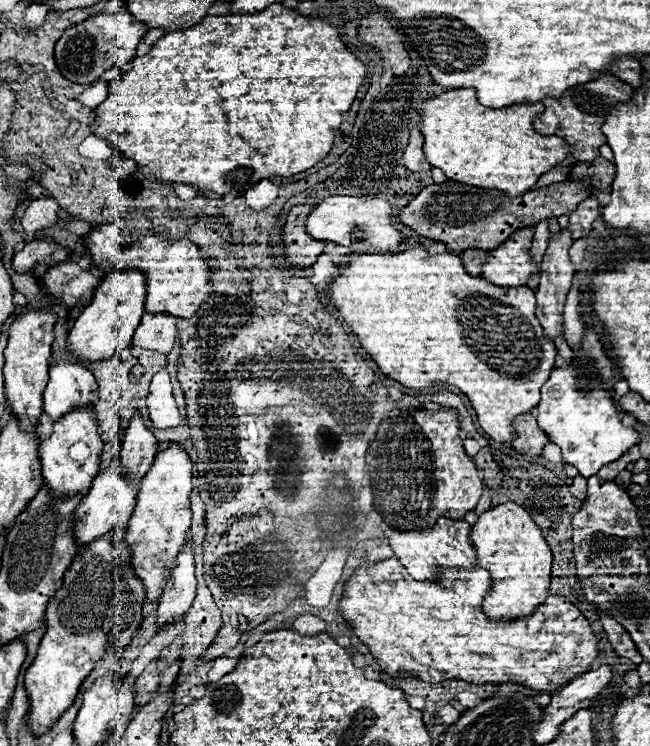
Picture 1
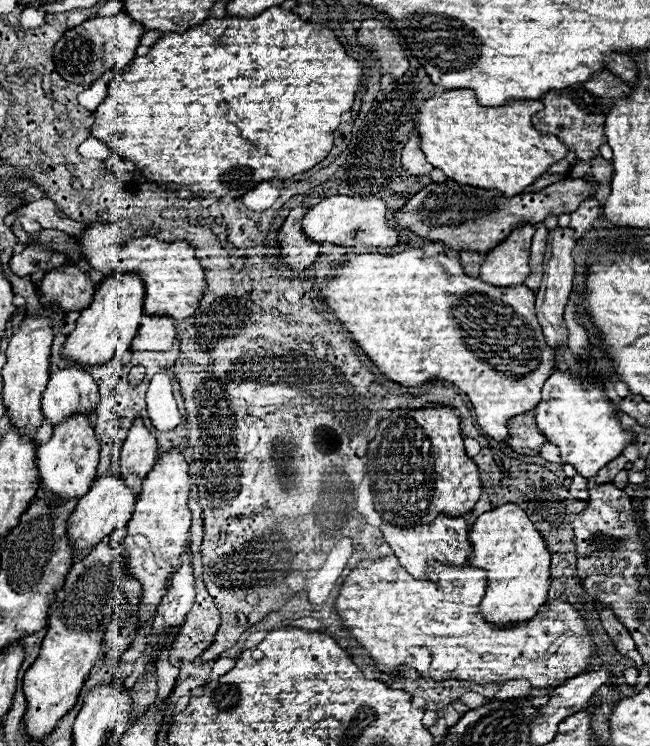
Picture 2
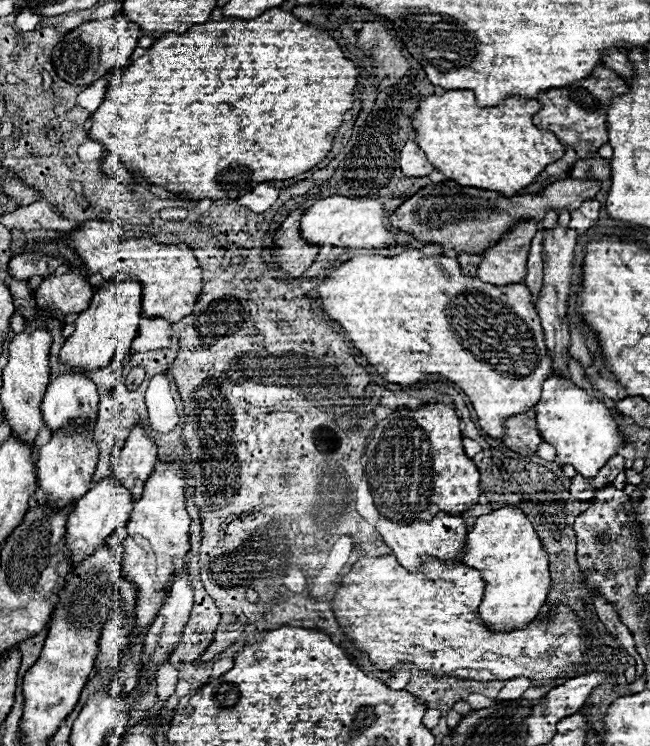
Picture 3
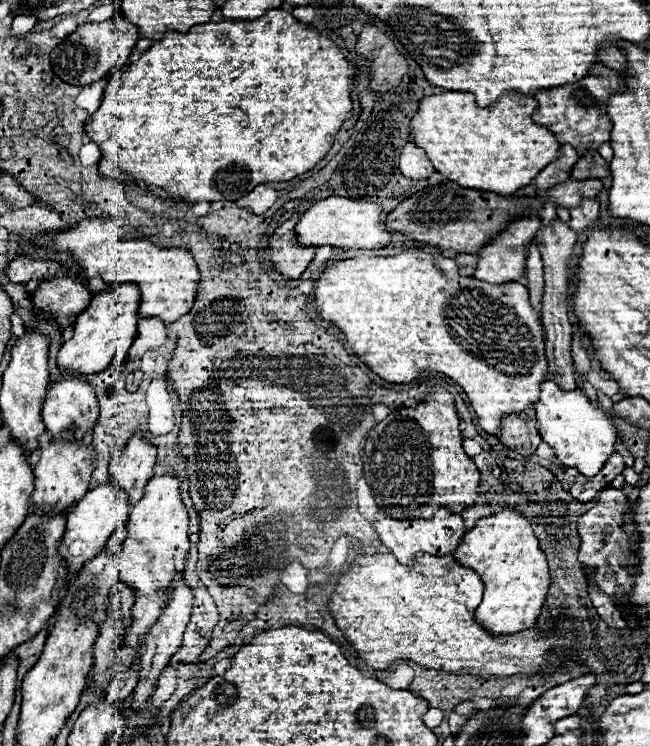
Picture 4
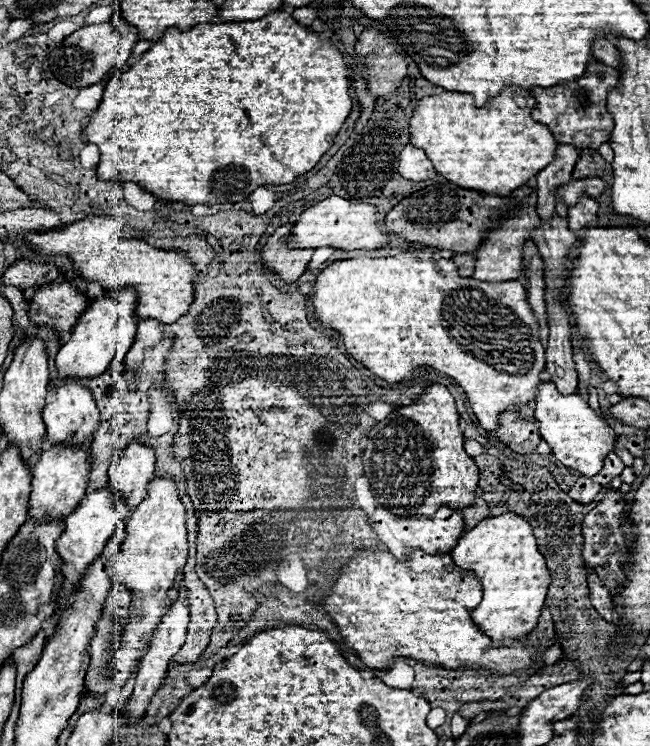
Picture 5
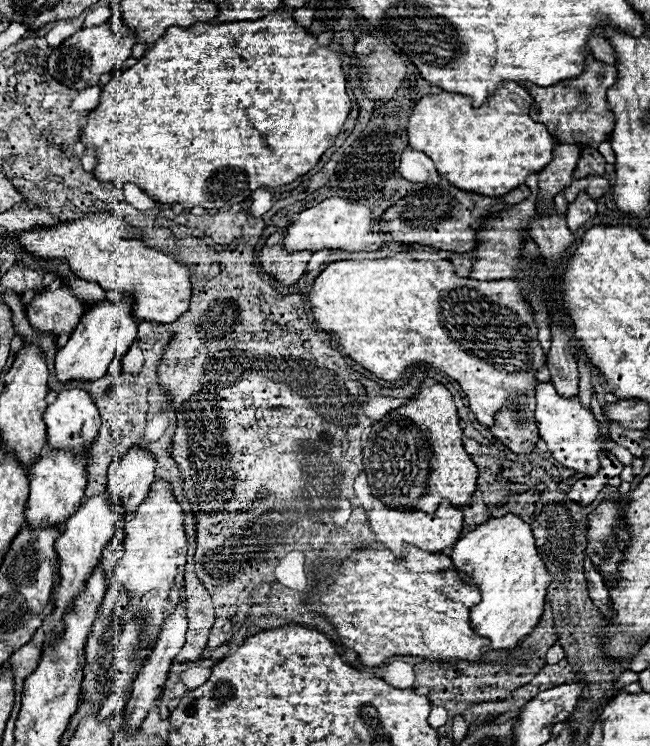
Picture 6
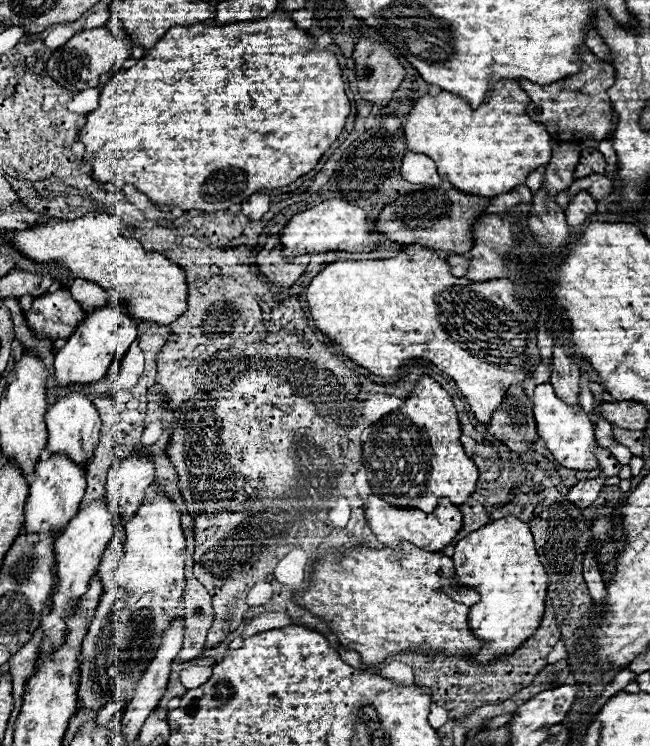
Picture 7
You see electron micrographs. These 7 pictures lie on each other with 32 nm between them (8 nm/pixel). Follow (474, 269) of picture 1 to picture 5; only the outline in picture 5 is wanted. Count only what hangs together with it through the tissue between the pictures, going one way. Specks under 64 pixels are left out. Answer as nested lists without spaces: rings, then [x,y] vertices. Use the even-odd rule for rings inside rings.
[[[454,254],[452,256],[452,260],[454,260],[454,264],[458,266],[458,274],[460,276],[472,276],[472,270],[474,270],[474,256],[470,256],[470,254]]]

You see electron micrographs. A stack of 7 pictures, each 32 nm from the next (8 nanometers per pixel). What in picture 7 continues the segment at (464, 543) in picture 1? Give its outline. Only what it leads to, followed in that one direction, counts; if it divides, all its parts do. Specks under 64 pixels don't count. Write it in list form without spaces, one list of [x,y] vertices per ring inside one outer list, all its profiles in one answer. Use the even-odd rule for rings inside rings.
[[[370,494],[368,504],[364,506],[364,516],[366,516],[368,526],[376,534],[376,538],[384,546],[394,548],[394,550],[400,548],[400,540],[408,540],[408,542],[412,542],[414,546],[418,546],[418,548],[422,548],[426,552],[440,552],[444,546],[448,546],[454,540],[454,536],[462,528],[462,514],[448,498],[442,498],[438,502],[438,506],[434,508],[434,512],[426,514],[426,512],[418,510],[418,508],[392,506],[386,500],[382,500],[380,496]]]

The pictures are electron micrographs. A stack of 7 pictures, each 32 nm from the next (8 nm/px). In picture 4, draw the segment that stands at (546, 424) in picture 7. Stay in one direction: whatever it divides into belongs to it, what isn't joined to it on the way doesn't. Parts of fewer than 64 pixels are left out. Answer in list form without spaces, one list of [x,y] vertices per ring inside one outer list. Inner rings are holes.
[[[546,380],[540,386],[540,398],[534,404],[538,430],[544,442],[548,442],[556,454],[556,458],[570,468],[576,468],[582,476],[592,478],[596,476],[610,454],[616,452],[618,434],[614,430],[614,424],[606,416],[606,412],[600,406],[592,406],[584,392],[572,390],[562,392],[554,380]]]

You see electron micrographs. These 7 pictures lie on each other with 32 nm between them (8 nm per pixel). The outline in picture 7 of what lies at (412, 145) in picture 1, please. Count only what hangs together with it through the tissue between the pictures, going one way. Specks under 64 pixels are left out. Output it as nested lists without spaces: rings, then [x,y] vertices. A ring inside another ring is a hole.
[[[406,152],[400,172],[402,172],[404,180],[408,180],[412,184],[424,184],[428,188],[440,186],[440,178],[436,174],[436,164],[424,154]]]

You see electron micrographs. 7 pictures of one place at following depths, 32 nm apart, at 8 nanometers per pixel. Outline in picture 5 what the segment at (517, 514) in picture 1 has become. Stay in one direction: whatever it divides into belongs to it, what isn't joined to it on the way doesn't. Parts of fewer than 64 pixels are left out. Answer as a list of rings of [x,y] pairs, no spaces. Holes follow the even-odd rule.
[[[506,512],[502,516],[482,520],[458,540],[450,556],[458,568],[472,572],[482,584],[484,598],[472,610],[472,620],[480,632],[492,638],[494,646],[512,644],[516,638],[532,632],[542,614],[550,574],[544,556],[538,552],[532,528],[524,518],[514,512]]]

